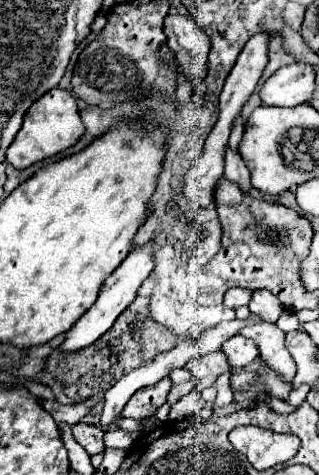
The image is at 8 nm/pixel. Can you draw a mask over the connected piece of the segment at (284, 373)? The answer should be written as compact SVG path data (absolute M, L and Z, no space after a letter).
M247 325L239 331L243 337L251 337L261 353L261 359L279 373L279 379L293 381L295 375L295 363L289 351L285 351L285 333L275 325Z

